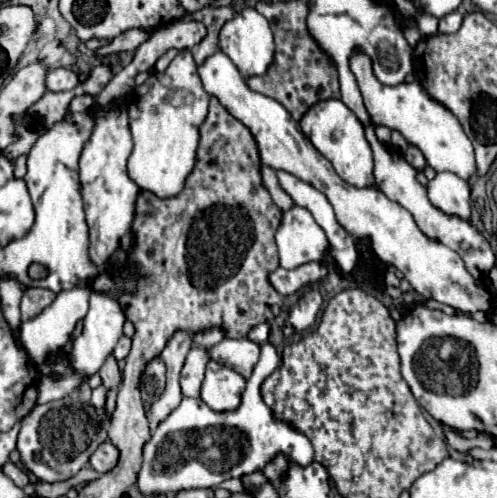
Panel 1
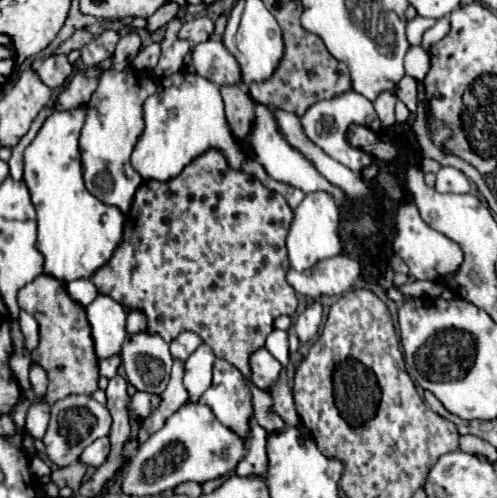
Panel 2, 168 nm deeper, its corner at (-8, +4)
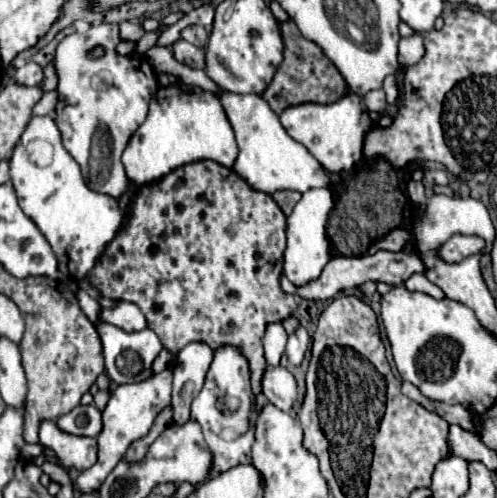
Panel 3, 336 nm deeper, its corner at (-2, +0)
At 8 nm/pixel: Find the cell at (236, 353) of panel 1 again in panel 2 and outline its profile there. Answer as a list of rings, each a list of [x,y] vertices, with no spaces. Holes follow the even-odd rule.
[[[258,348],[250,356],[250,368],[252,368],[254,386],[264,390],[264,388],[272,388],[274,386],[282,366],[266,348]]]

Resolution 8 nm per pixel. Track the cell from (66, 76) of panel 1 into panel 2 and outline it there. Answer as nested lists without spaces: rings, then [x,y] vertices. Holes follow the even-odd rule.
[[[50,56],[38,68],[38,76],[48,88],[66,86],[66,82],[72,78],[72,74],[74,74],[74,68],[66,56]]]

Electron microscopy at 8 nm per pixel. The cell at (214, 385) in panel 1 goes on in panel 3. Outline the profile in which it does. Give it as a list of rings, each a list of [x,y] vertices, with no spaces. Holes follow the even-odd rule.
[[[222,346],[214,350],[214,360],[206,374],[202,392],[192,402],[192,420],[196,420],[204,432],[204,440],[214,456],[212,474],[226,472],[240,464],[250,464],[250,446],[254,442],[256,420],[256,396],[250,388],[250,368],[246,356],[234,346]]]

